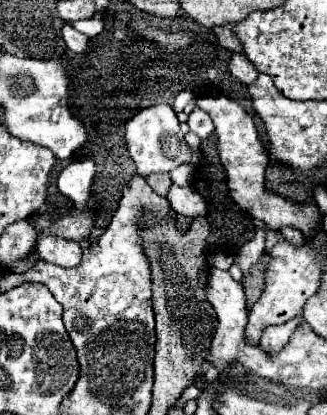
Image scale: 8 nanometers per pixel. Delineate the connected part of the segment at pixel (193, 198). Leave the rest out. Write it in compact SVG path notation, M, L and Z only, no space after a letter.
M172 184L166 198L170 200L170 206L176 214L184 214L184 216L190 216L190 218L206 214L206 202L190 186L182 188L182 186Z

